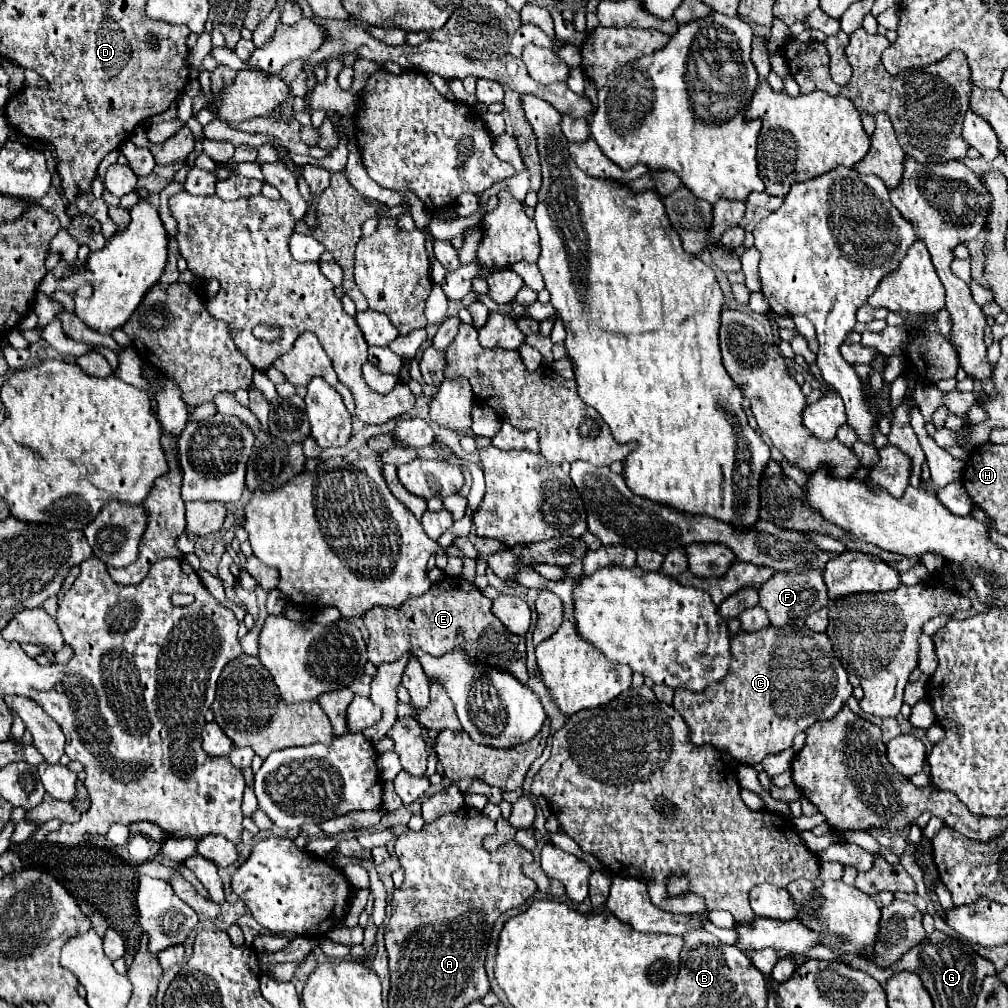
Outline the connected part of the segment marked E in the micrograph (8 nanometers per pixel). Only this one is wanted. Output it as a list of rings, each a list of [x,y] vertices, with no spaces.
[[[444,577],[440,583],[434,583],[426,595],[420,599],[408,599],[408,603],[402,603],[396,609],[390,607],[372,607],[364,613],[364,625],[370,631],[368,639],[368,659],[376,665],[390,663],[400,659],[410,649],[422,649],[430,655],[444,655],[456,645],[462,645],[468,655],[474,659],[500,667],[508,673],[512,673],[520,683],[528,681],[528,669],[526,669],[526,637],[512,635],[494,615],[492,615],[492,601],[486,599],[480,589],[476,589],[472,583],[460,579],[460,577]]]

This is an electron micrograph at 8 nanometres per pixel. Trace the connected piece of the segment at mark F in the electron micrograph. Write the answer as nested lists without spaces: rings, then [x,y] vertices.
[[[806,567],[798,573],[788,573],[788,575],[772,575],[766,583],[762,583],[760,591],[760,605],[768,611],[770,623],[780,627],[780,625],[804,625],[804,619],[808,615],[812,615],[814,611],[820,611],[822,607],[826,607],[830,603],[826,587],[824,587],[824,577],[822,577],[822,569],[814,569],[814,567]]]

